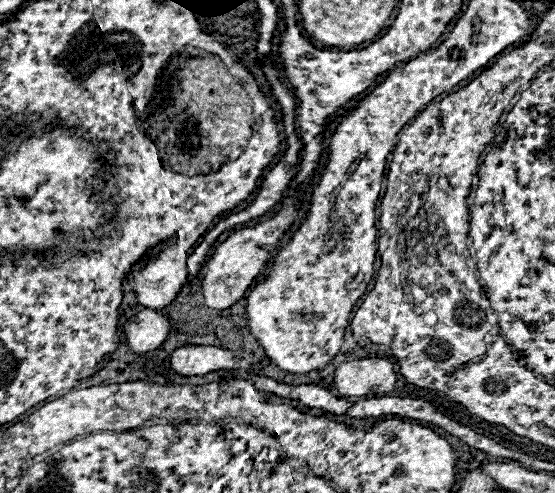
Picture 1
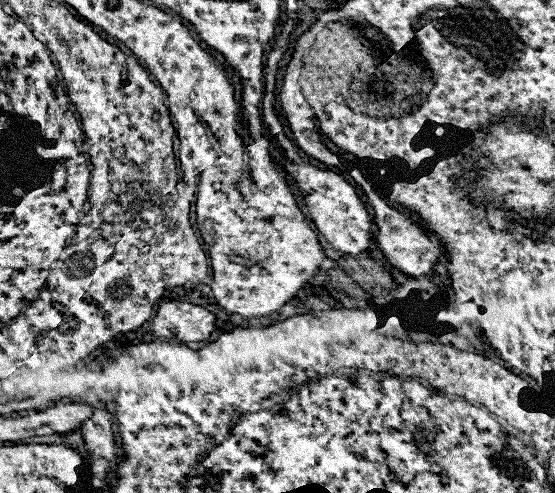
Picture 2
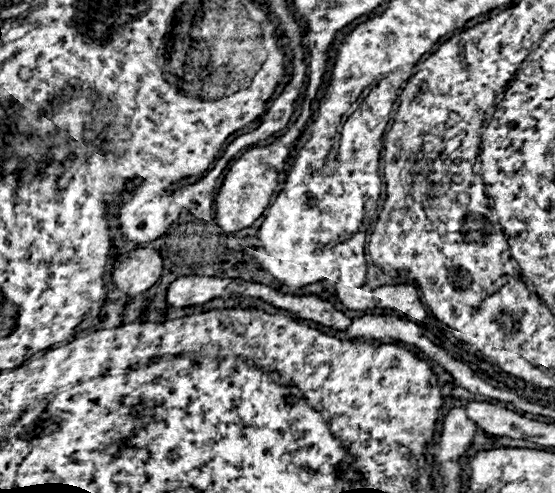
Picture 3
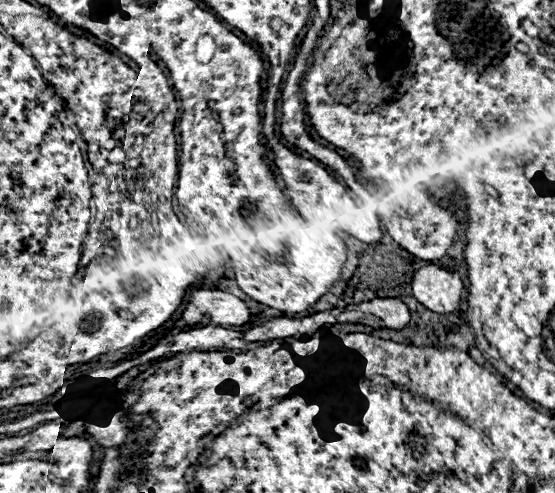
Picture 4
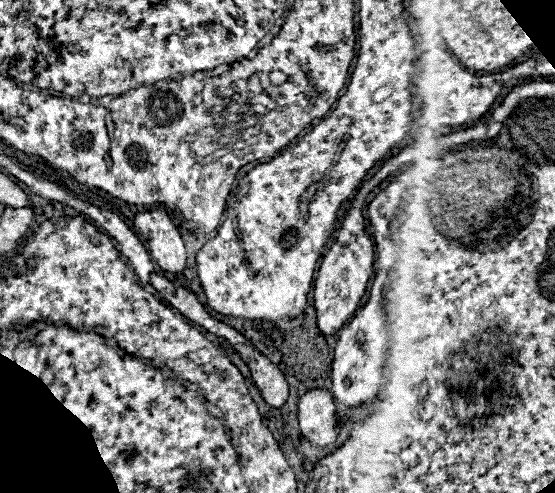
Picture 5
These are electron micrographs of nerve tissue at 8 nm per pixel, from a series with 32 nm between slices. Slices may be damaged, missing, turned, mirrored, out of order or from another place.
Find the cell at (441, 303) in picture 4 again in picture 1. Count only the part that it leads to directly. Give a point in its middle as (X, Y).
(147, 330)

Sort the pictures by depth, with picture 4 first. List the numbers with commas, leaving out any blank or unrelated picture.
4, 5, 3, 2, 1

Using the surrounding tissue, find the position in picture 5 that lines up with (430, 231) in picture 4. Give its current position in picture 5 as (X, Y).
(360, 380)

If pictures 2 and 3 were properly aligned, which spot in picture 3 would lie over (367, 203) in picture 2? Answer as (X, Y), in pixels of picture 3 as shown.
(222, 179)

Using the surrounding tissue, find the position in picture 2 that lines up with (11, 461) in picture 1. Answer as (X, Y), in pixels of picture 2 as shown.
(547, 437)

